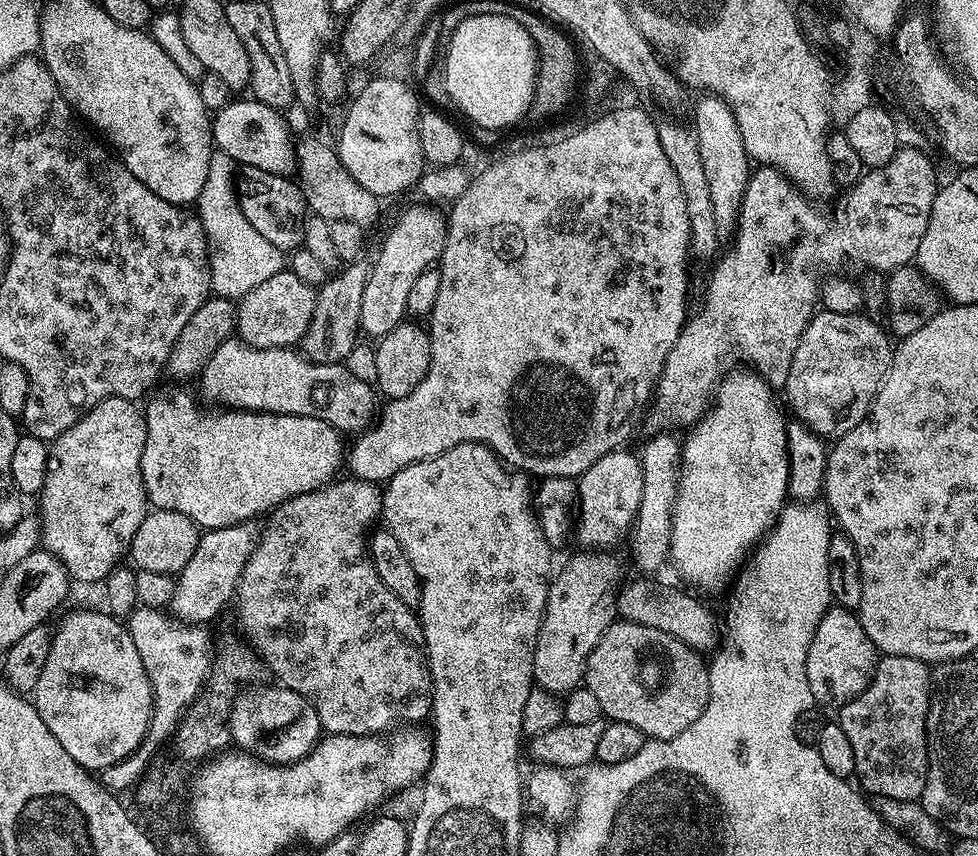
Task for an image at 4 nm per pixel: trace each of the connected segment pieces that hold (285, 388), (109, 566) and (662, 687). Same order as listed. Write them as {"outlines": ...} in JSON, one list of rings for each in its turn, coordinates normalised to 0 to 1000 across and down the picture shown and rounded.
{"outlines":[[[[244,395],[232,397],[227,400],[227,404],[223,404],[223,409],[219,409],[219,414],[215,414],[215,418],[203,436],[203,444],[206,451],[209,452],[210,460],[217,466],[214,468],[224,470],[234,478],[325,488],[329,493],[342,498],[349,507],[371,505],[381,494],[387,481],[387,471],[384,472],[387,463],[381,450],[366,446],[366,442],[362,442],[362,437],[358,437],[358,432],[354,432],[351,425],[321,423],[315,419],[310,410],[304,409],[302,405],[261,407]]],[[[120,463],[100,470],[72,502],[52,515],[47,544],[47,563],[39,576],[43,611],[43,636],[54,650],[65,658],[71,674],[86,682],[98,682],[128,653],[134,641],[137,619],[145,614],[145,605],[153,596],[151,578],[145,563],[145,526],[149,521],[147,482],[133,467]]],[[[631,723],[618,737],[611,755],[601,765],[596,798],[611,815],[615,833],[623,842],[652,848],[663,864],[684,864],[697,857],[701,848],[710,848],[726,815],[724,776],[717,763],[669,731],[652,731],[636,723]]]]}

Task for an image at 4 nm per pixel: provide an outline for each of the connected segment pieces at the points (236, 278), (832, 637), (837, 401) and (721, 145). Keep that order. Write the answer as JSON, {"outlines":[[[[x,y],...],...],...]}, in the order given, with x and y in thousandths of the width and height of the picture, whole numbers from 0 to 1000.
{"outlines":[[[[225,180],[220,183],[219,220],[220,215],[221,285],[219,280],[219,326],[215,336],[222,346],[230,346],[235,352],[244,353],[252,343],[256,343],[256,339],[260,339],[260,334],[268,334],[268,329],[280,325],[280,320],[291,317],[292,299],[284,287],[268,278],[248,254],[241,230],[239,189],[234,182]]],[[[848,710],[840,727],[836,727],[828,759],[824,764],[824,792],[828,797],[834,822],[862,825],[881,811],[881,806],[885,806],[885,801],[892,796],[897,770],[896,757],[890,750],[885,736],[881,736],[878,718],[866,710]]],[[[838,362],[818,391],[800,458],[806,461],[807,474],[818,485],[815,487],[836,509],[861,511],[887,488],[912,426],[914,402],[900,382],[883,367]]],[[[734,110],[717,111],[717,117],[710,121],[708,143],[714,157],[714,180],[718,180],[718,194],[722,199],[722,213],[726,216],[726,236],[730,241],[730,255],[733,268],[737,272],[747,272],[753,264],[753,256],[759,241],[759,231],[763,227],[767,204],[767,183],[759,166],[759,152],[755,152],[755,143],[746,129],[746,124]]]]}

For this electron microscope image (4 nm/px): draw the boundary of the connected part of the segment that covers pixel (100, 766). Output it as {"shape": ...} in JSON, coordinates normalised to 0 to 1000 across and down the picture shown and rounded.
{"shape":[[[106,713],[74,716],[54,739],[51,769],[43,778],[35,821],[39,834],[43,834],[43,843],[47,843],[47,853],[63,867],[63,876],[85,897],[105,900],[128,888],[146,867],[155,842],[155,803],[130,732]]]}

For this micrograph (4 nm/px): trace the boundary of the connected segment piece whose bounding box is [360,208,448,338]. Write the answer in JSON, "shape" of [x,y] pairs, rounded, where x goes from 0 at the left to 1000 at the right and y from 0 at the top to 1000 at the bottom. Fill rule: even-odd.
{"shape":[[[436,243],[421,244],[398,271],[389,290],[389,300],[379,305],[374,339],[370,342],[368,387],[373,394],[393,393],[414,373],[417,363],[415,348],[419,343],[421,331],[427,326],[427,320],[431,320],[431,315],[445,310],[454,298],[457,272],[455,249],[439,248]]]}

